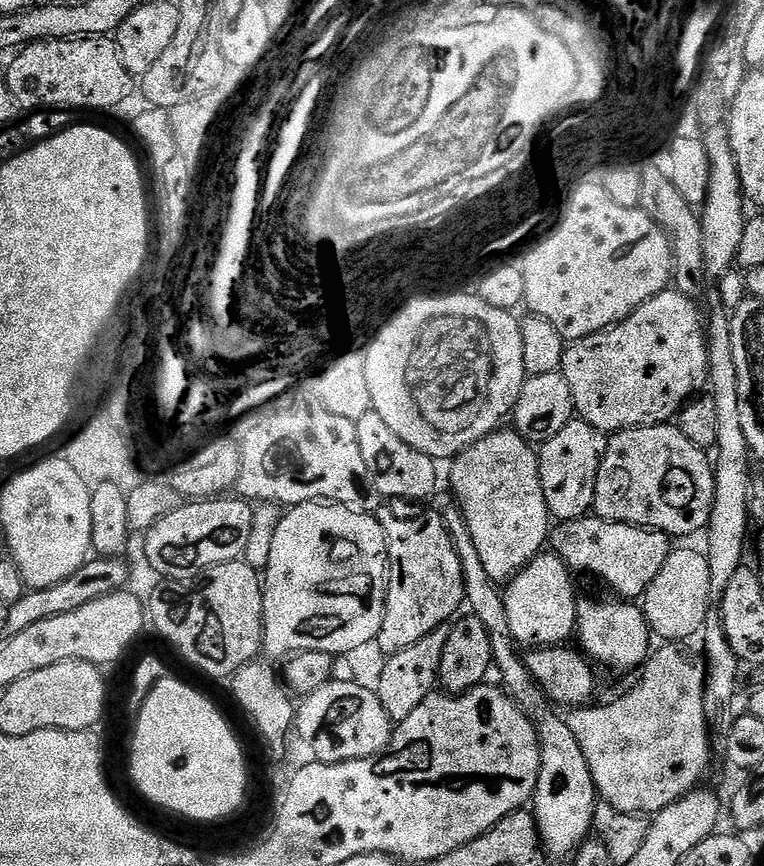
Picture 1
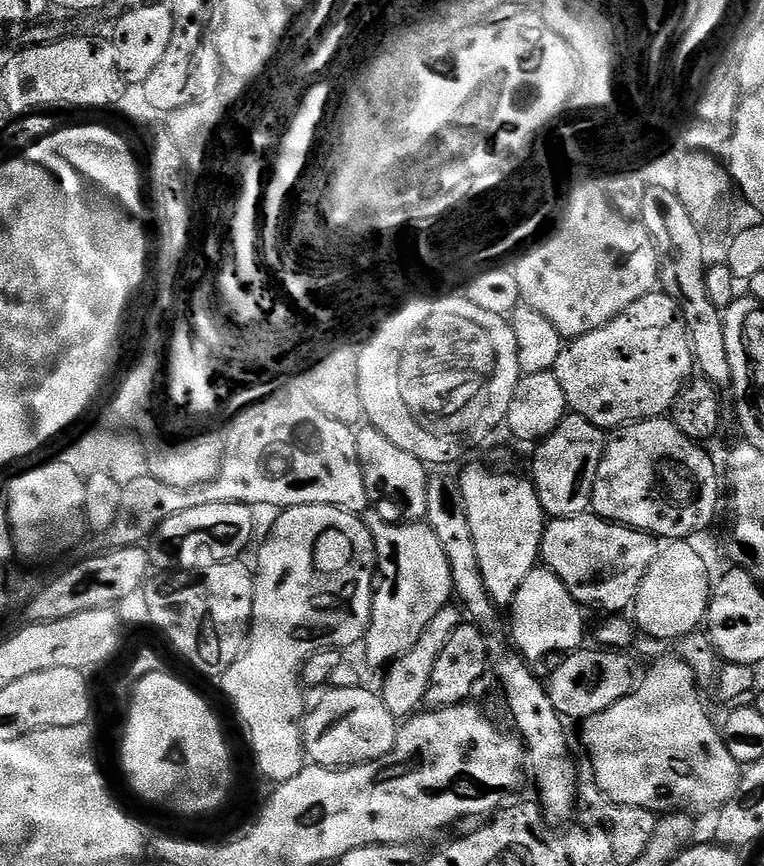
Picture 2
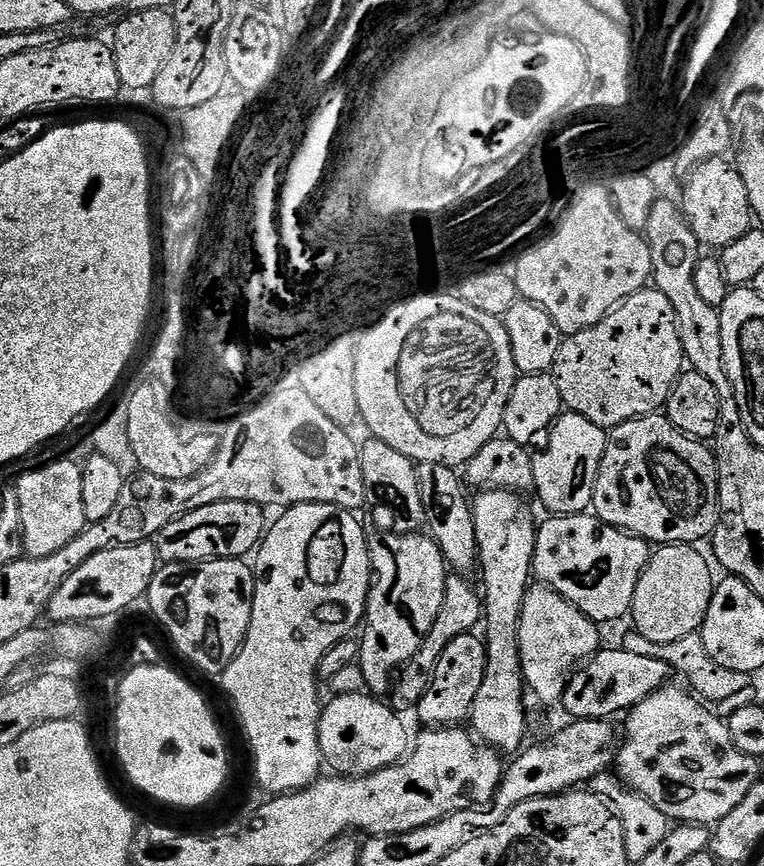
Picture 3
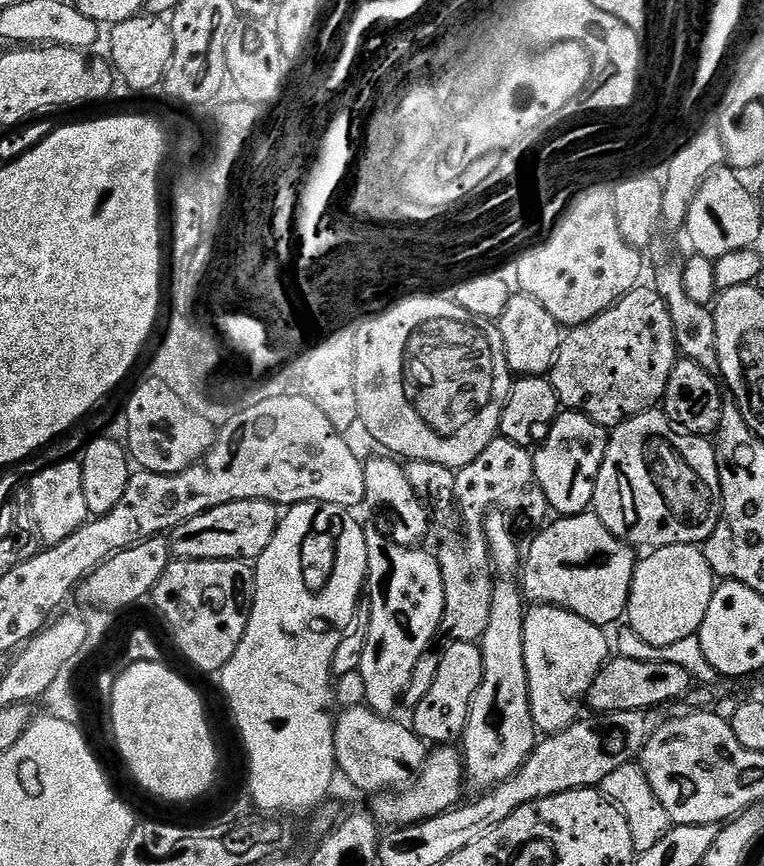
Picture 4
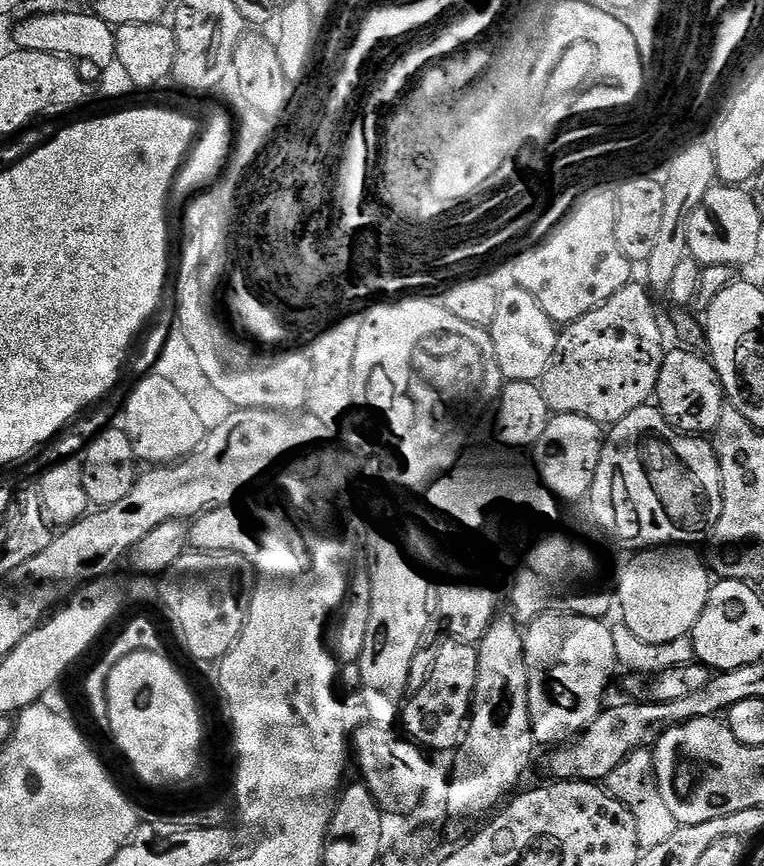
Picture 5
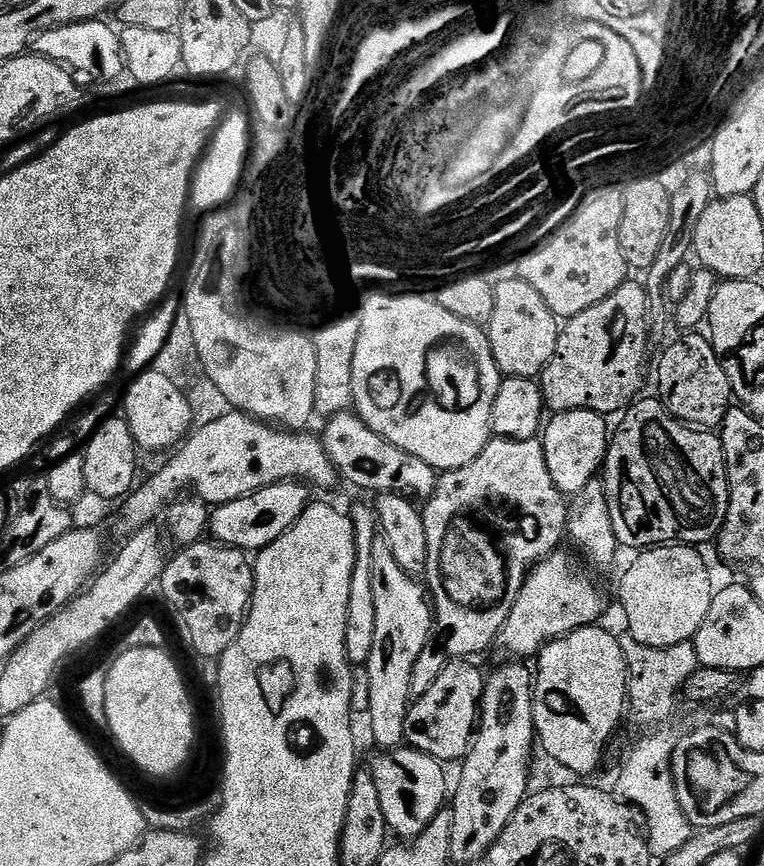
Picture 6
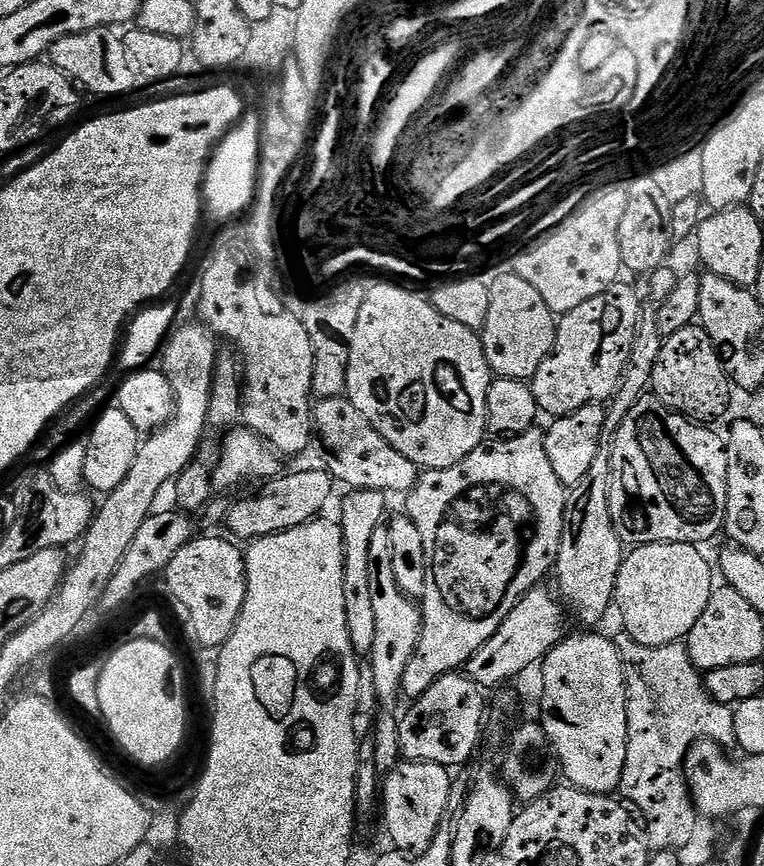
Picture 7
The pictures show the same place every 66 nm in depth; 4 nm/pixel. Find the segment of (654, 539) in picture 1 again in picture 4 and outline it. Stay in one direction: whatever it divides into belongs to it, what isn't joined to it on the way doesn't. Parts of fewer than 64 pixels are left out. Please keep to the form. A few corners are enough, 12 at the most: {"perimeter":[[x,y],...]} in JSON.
{"perimeter":[[595,511],[554,520],[523,553],[522,591],[623,621],[637,549]]}

